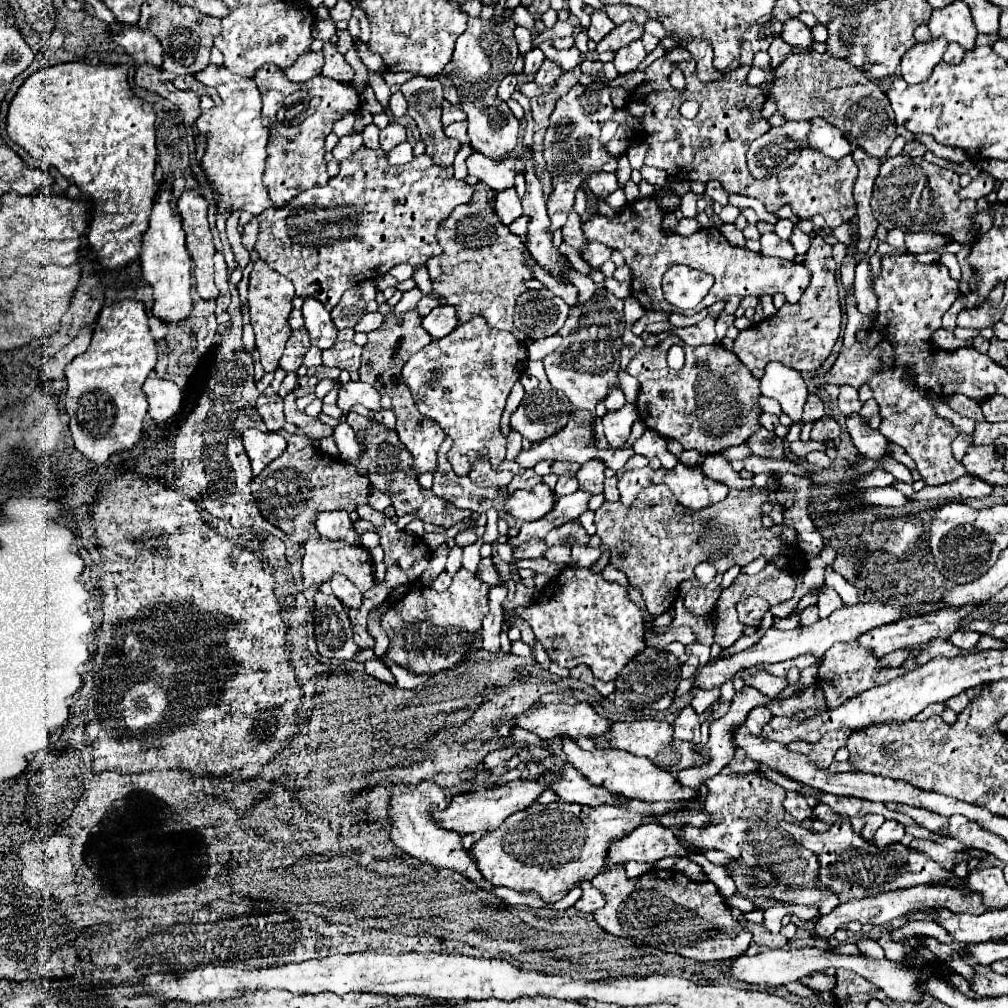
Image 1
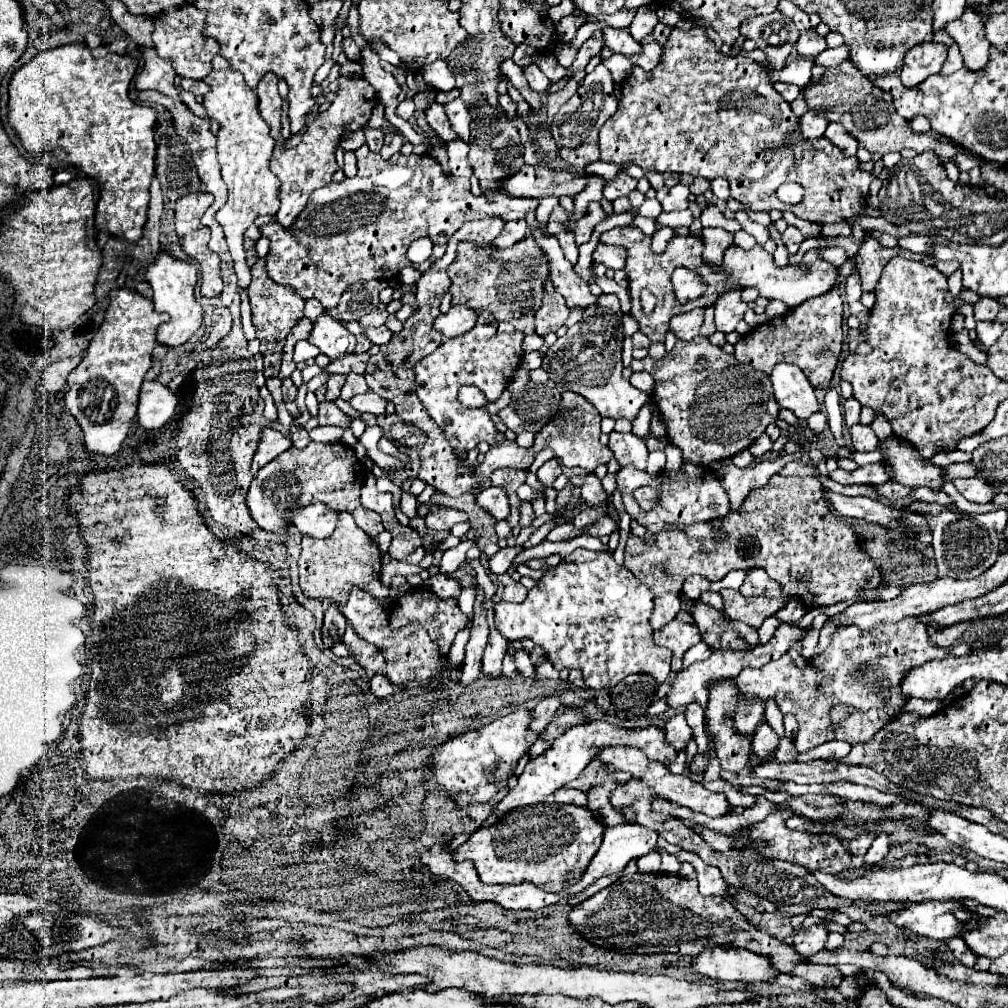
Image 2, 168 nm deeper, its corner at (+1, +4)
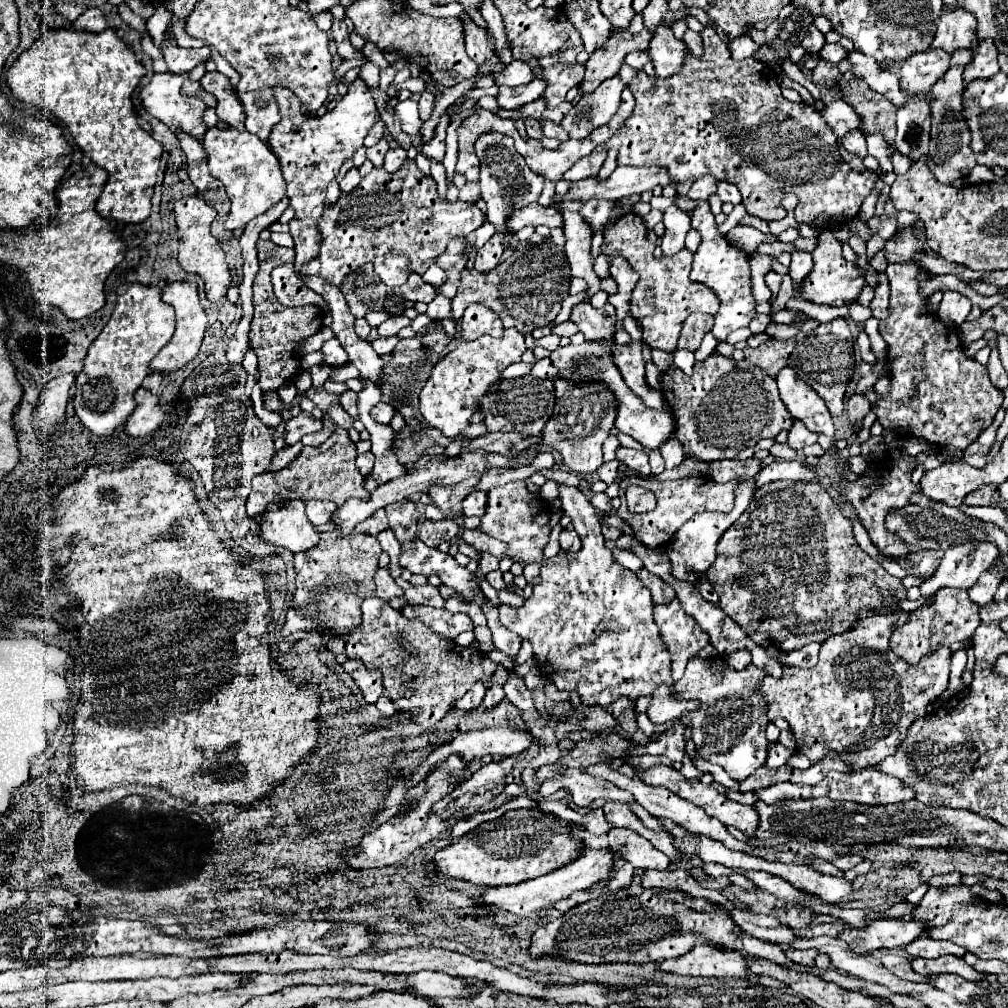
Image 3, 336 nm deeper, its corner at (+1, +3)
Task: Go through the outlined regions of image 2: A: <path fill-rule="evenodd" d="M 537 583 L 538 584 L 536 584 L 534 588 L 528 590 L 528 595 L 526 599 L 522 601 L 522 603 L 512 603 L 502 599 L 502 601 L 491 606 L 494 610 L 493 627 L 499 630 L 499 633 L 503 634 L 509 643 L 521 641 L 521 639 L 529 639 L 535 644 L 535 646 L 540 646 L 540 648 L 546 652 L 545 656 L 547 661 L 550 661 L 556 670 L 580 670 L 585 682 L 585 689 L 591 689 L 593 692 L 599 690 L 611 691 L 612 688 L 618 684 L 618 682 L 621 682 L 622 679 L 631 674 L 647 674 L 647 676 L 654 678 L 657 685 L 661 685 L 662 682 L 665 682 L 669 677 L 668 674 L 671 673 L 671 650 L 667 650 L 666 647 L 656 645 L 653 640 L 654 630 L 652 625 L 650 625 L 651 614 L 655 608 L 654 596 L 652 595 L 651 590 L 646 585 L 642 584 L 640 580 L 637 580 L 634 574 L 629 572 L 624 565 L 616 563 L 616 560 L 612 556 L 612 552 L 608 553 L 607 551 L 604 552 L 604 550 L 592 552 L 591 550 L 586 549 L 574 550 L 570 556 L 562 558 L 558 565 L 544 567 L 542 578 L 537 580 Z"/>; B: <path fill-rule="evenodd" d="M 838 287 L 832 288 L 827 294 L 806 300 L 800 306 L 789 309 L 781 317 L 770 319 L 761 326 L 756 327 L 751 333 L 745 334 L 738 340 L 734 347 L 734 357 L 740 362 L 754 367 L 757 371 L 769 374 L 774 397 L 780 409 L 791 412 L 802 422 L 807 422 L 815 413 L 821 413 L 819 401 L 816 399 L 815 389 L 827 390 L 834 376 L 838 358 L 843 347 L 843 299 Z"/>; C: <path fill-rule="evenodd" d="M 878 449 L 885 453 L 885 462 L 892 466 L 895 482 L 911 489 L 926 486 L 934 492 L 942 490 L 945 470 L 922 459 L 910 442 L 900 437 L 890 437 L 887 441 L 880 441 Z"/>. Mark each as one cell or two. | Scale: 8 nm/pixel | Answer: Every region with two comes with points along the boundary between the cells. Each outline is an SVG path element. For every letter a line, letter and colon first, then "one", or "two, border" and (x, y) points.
A: one
B: two, border (769, 374), (778, 363), (793, 363), (805, 375), (814, 389)
C: one

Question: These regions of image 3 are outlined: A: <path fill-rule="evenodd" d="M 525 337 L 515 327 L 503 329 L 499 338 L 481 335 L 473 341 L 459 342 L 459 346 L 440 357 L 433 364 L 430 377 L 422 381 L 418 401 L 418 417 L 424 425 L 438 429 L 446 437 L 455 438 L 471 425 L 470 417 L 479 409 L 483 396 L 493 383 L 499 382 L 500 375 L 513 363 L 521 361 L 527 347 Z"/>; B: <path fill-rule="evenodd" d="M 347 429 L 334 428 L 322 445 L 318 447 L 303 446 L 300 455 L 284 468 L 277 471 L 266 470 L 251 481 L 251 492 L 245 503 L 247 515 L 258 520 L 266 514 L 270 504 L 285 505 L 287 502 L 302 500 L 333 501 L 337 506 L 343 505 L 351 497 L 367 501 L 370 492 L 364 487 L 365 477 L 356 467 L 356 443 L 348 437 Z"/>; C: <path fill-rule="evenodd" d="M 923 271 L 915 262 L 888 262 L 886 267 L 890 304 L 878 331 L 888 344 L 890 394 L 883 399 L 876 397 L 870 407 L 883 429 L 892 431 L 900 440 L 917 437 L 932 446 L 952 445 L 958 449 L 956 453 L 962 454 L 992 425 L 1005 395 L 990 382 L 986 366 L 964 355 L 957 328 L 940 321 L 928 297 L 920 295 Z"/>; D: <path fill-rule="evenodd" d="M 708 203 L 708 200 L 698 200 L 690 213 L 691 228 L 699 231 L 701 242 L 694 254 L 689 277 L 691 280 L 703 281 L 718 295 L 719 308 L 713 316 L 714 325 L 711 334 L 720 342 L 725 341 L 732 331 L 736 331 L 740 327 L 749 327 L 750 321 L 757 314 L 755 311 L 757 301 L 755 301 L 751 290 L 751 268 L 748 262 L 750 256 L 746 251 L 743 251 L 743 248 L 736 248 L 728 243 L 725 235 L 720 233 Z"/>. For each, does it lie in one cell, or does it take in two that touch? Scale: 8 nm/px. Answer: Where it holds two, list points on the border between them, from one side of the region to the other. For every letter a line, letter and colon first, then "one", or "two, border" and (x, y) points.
A: one
B: one
C: one
D: one

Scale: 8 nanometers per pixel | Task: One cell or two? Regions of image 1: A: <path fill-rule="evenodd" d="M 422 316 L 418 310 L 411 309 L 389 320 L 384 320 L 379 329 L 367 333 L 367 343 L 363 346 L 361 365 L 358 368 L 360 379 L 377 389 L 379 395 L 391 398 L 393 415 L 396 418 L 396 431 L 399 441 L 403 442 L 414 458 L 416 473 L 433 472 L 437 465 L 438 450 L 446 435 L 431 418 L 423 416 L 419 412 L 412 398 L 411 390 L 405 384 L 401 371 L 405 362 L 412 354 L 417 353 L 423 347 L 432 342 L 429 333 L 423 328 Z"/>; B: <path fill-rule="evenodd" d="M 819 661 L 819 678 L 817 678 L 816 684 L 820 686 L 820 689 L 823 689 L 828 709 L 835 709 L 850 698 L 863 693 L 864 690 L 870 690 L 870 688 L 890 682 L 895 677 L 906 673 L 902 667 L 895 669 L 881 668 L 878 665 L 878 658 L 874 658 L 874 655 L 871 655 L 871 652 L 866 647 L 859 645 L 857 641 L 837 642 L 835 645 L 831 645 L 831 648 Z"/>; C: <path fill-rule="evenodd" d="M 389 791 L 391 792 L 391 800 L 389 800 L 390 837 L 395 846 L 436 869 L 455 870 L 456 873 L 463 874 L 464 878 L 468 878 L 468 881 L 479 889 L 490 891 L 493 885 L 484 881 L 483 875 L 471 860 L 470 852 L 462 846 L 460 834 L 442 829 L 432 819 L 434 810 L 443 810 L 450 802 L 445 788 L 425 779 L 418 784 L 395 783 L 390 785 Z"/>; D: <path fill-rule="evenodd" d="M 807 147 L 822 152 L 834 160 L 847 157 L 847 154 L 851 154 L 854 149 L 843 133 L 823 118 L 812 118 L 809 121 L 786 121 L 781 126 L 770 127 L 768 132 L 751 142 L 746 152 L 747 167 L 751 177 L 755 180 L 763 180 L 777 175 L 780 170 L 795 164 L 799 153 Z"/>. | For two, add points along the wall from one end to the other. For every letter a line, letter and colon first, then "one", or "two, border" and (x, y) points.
A: one
B: one
C: one
D: two, border (809, 121), (809, 131), (806, 134), (809, 146)

